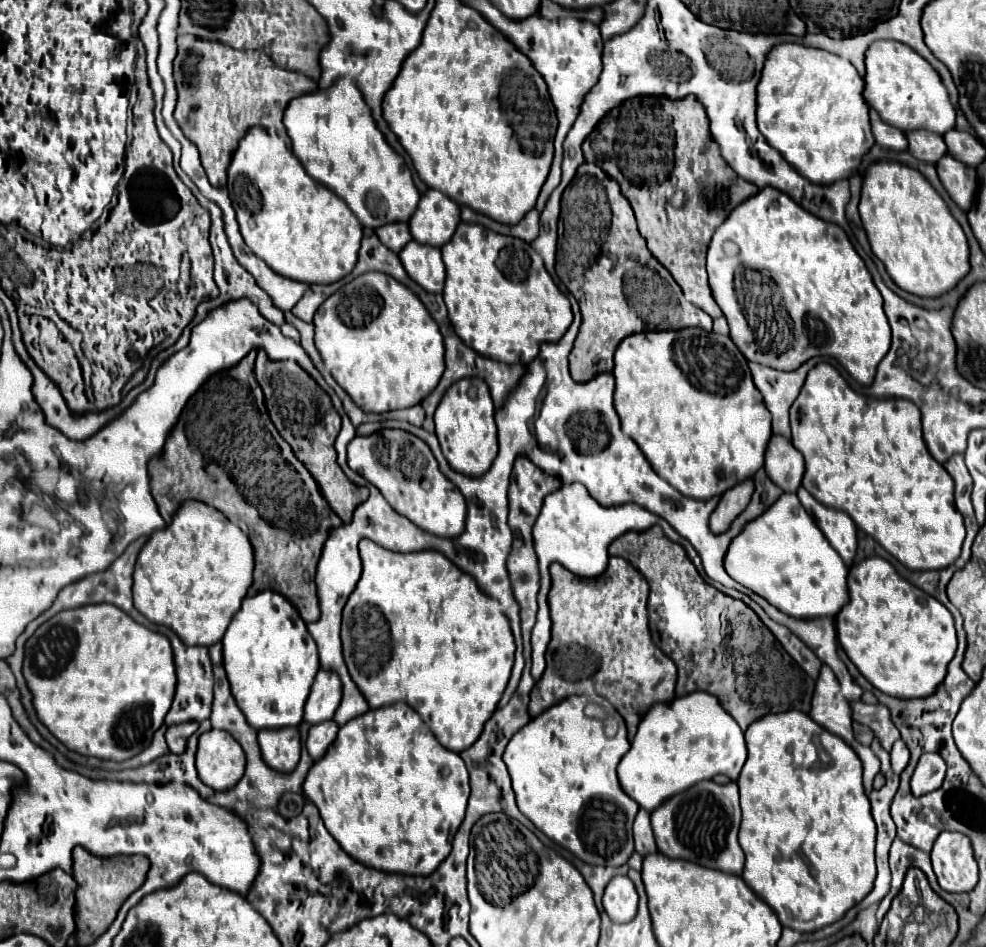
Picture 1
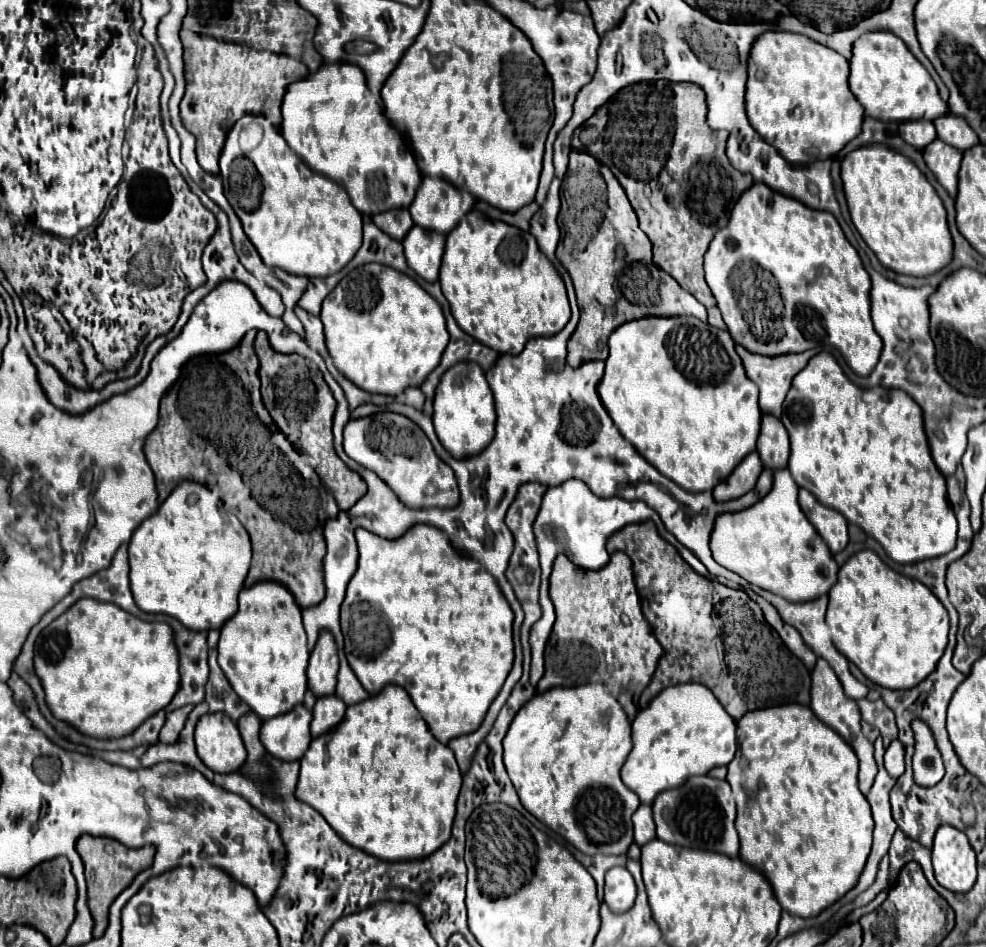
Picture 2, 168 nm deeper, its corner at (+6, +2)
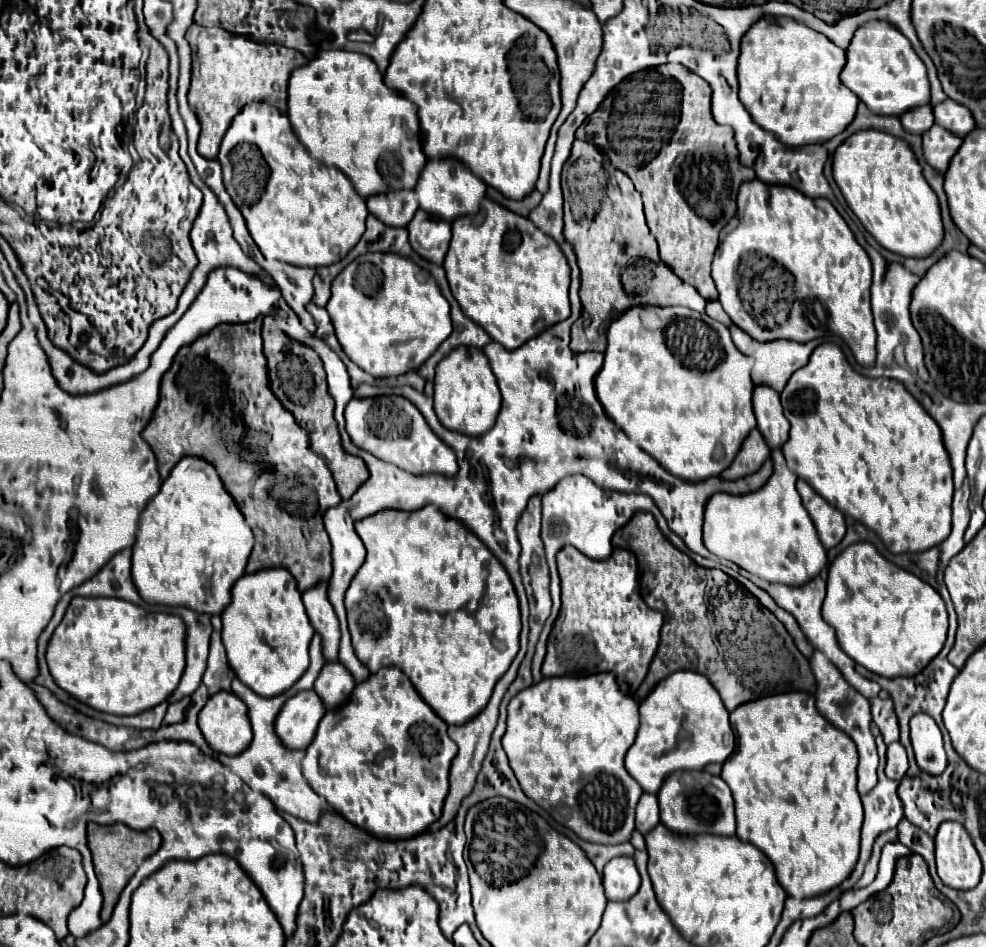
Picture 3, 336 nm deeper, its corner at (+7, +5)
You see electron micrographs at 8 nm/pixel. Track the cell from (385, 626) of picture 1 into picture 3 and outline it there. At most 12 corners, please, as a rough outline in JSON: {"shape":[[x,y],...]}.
{"shape":[[432,504],[356,522],[358,658],[450,726],[518,654],[506,568]]}

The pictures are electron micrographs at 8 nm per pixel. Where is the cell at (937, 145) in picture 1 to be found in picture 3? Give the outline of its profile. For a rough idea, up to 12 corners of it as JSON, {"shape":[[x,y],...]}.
{"shape":[[918,106],[900,116],[910,134],[924,134],[934,124],[932,106]]}

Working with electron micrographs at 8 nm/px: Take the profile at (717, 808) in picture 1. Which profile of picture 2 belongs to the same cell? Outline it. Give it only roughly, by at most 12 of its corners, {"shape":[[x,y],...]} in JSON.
{"shape":[[709,775],[659,793],[657,839],[739,855],[735,801]]}

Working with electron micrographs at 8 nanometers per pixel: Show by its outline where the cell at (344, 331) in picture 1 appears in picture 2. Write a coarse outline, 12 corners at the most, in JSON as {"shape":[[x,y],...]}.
{"shape":[[379,263],[345,275],[319,317],[343,377],[419,387],[449,343],[439,303]]}

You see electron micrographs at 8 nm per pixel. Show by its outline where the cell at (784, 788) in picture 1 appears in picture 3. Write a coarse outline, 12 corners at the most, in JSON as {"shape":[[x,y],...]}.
{"shape":[[800,690],[730,712],[738,838],[788,896],[854,870],[856,744]]}

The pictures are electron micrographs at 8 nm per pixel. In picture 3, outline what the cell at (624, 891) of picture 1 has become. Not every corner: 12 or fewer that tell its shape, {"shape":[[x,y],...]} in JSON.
{"shape":[[632,856],[612,858],[602,878],[608,900],[628,900],[640,888]]}

